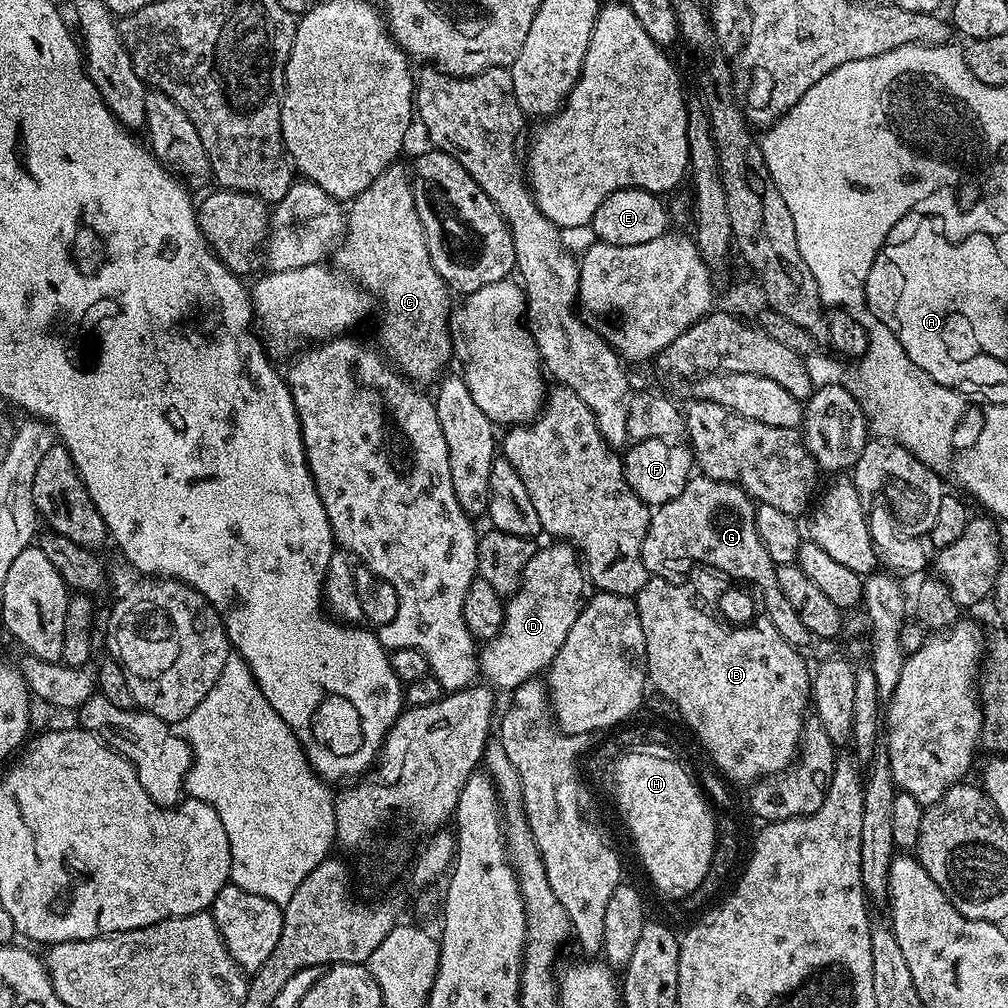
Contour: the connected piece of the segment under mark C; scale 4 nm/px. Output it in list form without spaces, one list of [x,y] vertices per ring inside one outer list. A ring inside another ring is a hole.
[[[397,162],[388,165],[374,182],[370,182],[370,186],[366,186],[366,190],[362,190],[362,194],[351,201],[346,212],[347,224],[343,239],[336,244],[330,260],[347,279],[359,284],[365,292],[375,297],[379,307],[380,304],[384,307],[380,312],[380,325],[376,328],[376,336],[380,339],[379,351],[395,365],[400,375],[407,376],[417,385],[425,386],[439,381],[448,359],[453,359],[454,345],[452,331],[448,328],[448,317],[454,311],[454,304],[448,301],[450,289],[430,258],[426,234],[422,230],[422,218],[418,218],[416,199],[412,193],[412,177],[409,169],[405,165],[403,168],[402,164]]]

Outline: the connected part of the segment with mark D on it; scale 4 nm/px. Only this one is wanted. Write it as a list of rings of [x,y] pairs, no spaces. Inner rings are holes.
[[[548,542],[545,548],[537,547],[532,553],[530,562],[526,562],[524,573],[520,576],[520,586],[516,593],[507,597],[504,606],[504,625],[494,639],[487,641],[478,652],[478,672],[485,676],[493,689],[508,688],[514,690],[519,684],[539,677],[552,663],[558,650],[562,650],[562,642],[566,642],[566,634],[570,634],[570,626],[578,618],[582,601],[585,599],[586,572],[582,567],[581,557],[575,548],[567,542]]]

